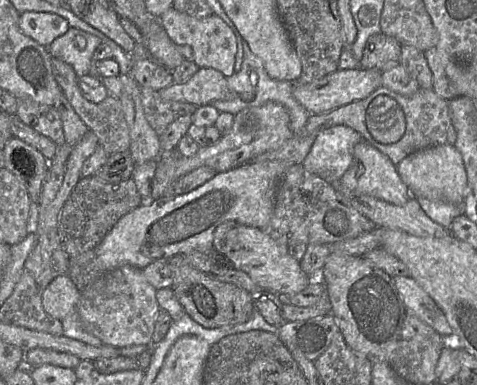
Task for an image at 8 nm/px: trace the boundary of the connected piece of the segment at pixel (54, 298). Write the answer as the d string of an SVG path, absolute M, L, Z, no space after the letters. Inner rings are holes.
M68 274L54 278L42 294L42 306L45 312L61 321L77 308L80 291Z

